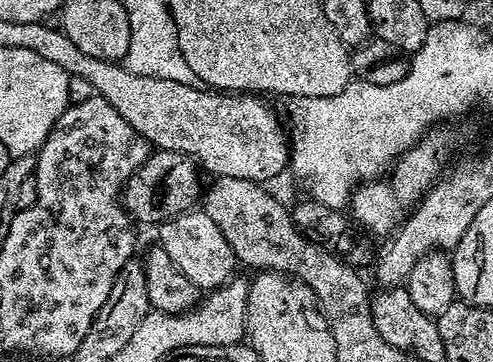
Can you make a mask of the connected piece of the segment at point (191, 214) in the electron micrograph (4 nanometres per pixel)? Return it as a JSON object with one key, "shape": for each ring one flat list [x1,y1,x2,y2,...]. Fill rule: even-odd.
{"shape":[[202,210,183,212,180,216,166,221,158,229,158,243,173,258,173,262,201,290,220,288,236,275,237,261,229,242,225,242,225,234,217,230,217,222,209,218,209,214]]}

